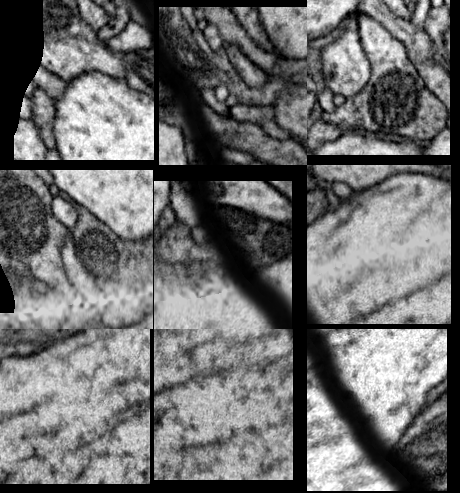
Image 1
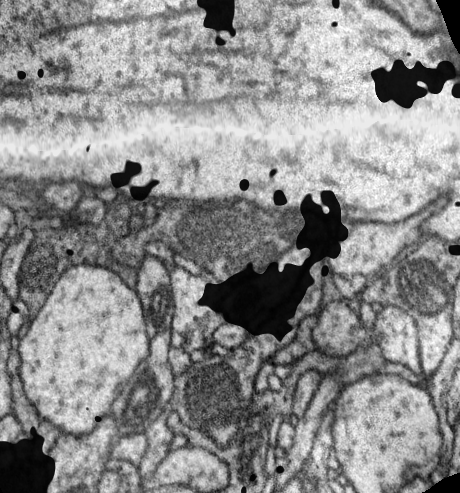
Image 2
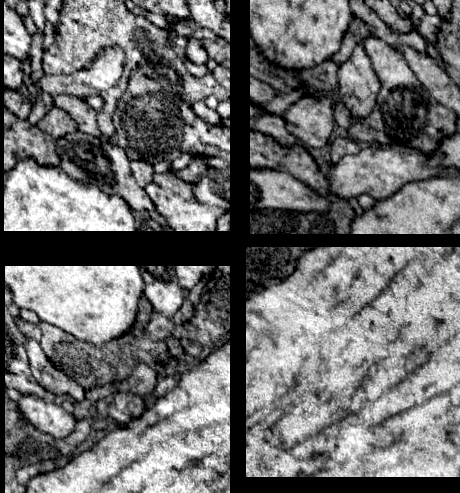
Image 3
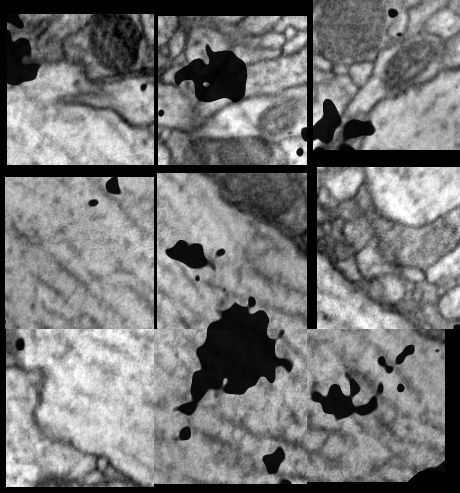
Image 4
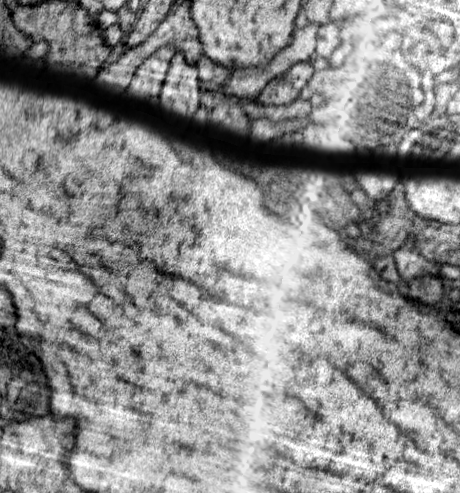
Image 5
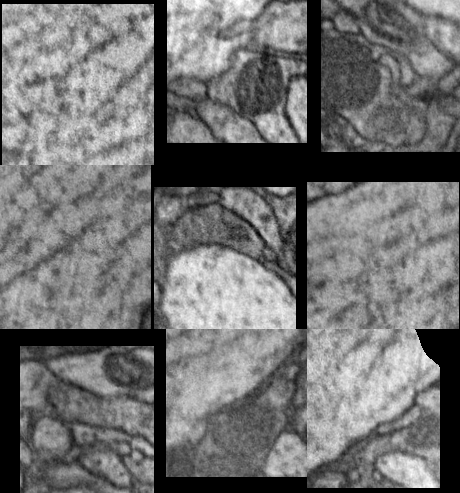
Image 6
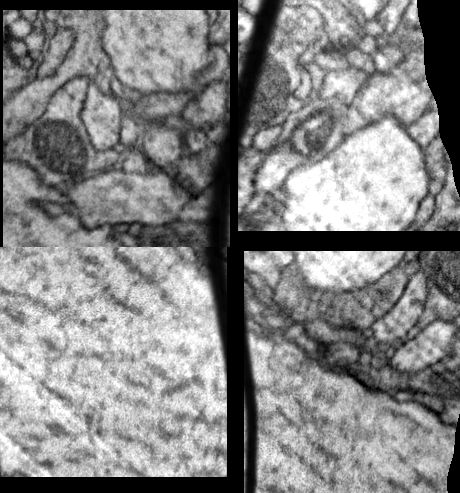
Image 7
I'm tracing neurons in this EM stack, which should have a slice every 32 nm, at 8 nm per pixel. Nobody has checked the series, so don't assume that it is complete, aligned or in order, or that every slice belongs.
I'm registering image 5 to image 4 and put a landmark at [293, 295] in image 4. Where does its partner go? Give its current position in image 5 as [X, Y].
[336, 291]

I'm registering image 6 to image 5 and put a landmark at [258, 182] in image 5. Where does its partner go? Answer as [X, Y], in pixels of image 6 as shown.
[201, 439]

